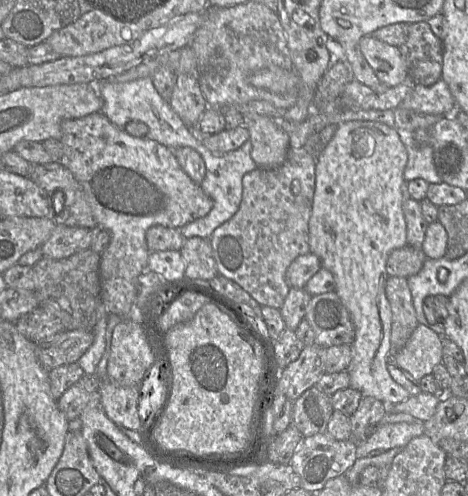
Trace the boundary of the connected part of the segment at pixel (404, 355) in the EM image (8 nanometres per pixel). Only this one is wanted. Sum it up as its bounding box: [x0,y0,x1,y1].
[394,323,443,380]

